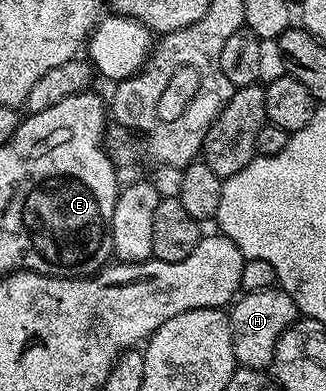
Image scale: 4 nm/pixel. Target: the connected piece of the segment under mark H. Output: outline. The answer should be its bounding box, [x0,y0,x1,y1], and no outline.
[228,286,300,371]

